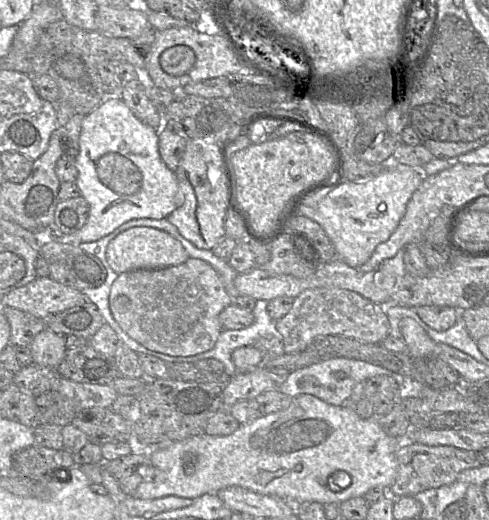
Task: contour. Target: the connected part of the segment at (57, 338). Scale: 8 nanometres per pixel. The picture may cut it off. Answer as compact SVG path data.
M47 327L38 333L29 345L34 364L56 369L64 358L66 346L64 336Z

